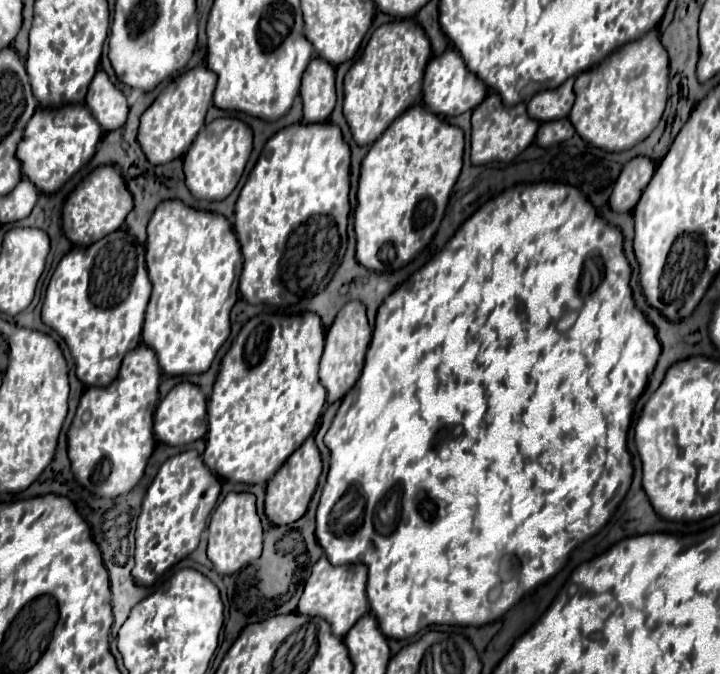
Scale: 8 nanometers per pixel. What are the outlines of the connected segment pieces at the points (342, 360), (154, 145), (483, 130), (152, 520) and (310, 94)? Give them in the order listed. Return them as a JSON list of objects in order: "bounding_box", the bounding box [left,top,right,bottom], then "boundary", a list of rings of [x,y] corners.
[{"bounding_box":[320,300,372,404],"boundary":[[[352,300],[348,302],[336,316],[334,324],[326,332],[326,346],[320,362],[320,382],[328,392],[328,404],[334,404],[336,400],[342,400],[348,390],[356,384],[360,378],[360,370],[364,368],[364,356],[368,350],[368,344],[372,340],[372,328],[366,318],[366,308],[362,302]]]},{"bounding_box":[138,64,216,164],"boundary":[[[202,64],[170,82],[164,88],[164,92],[154,100],[154,104],[142,114],[138,142],[150,164],[168,164],[176,158],[182,158],[188,152],[188,146],[194,142],[196,134],[204,126],[206,112],[212,106],[214,88],[216,74]]]},{"bounding_box":[472,92,538,164],"boundary":[[[490,92],[486,100],[472,112],[472,164],[488,164],[488,162],[510,162],[520,152],[524,152],[536,136],[538,122],[528,118],[526,104],[520,102],[514,108],[506,108],[496,92]]]},{"bounding_box":[132,450,220,586],"boundary":[[[196,450],[168,458],[150,484],[136,526],[136,552],[132,576],[140,586],[152,586],[168,568],[198,548],[200,534],[220,496],[220,480],[204,466]]]},{"bounding_box":[300,58,336,122],"boundary":[[[314,58],[304,76],[300,98],[304,102],[304,122],[326,122],[336,104],[334,90],[334,66],[322,58]]]}]

